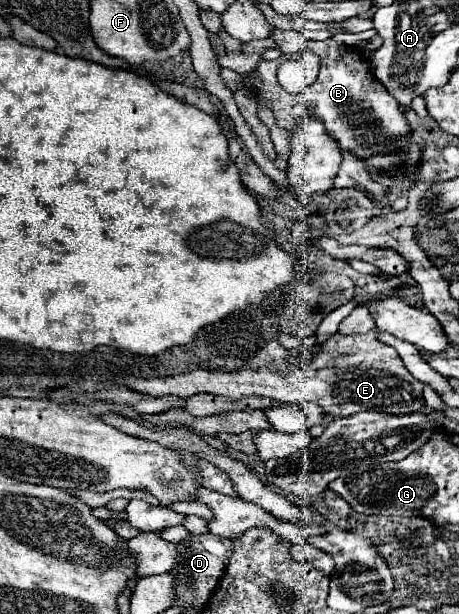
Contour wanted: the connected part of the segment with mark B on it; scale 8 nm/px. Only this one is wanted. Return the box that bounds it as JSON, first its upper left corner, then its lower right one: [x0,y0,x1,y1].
[255,37,423,179]

